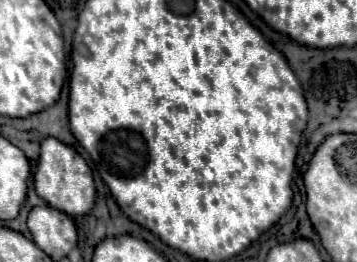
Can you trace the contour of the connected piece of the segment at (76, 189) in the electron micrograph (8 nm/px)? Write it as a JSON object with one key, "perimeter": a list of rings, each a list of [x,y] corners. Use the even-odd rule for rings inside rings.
{"perimeter":[[[49,136],[41,142],[41,154],[37,160],[37,170],[33,176],[37,194],[51,204],[53,208],[59,208],[61,212],[67,212],[69,216],[87,214],[95,204],[95,184],[91,176],[91,168],[83,160],[81,154],[69,144],[63,144],[61,140]]]}

